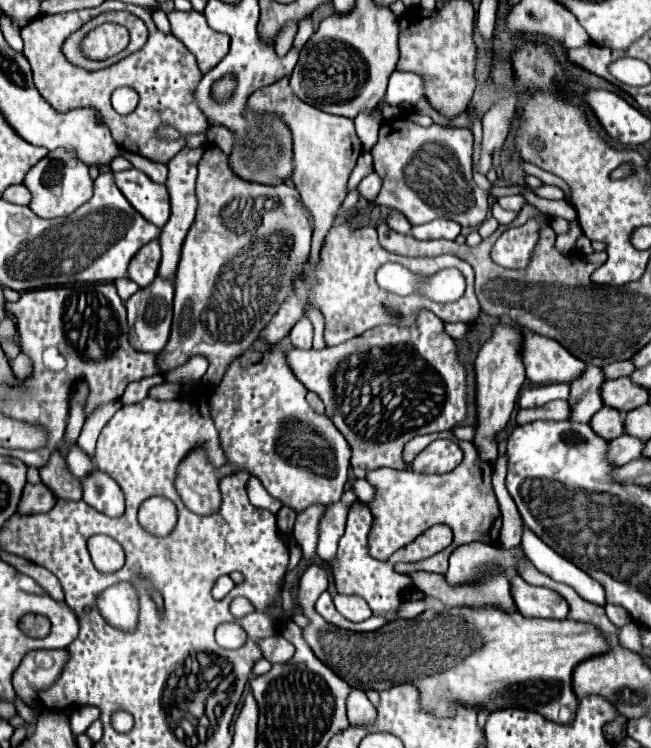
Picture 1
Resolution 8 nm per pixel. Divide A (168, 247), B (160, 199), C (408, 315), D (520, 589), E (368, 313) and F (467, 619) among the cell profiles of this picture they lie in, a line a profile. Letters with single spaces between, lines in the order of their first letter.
A
B
C E
D
F

